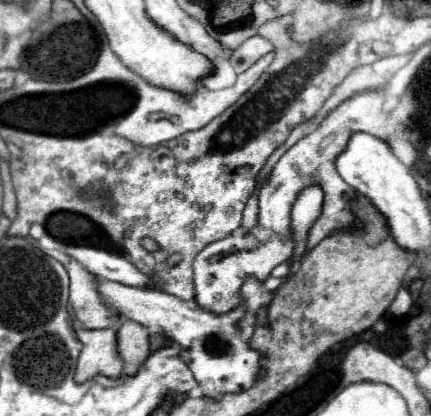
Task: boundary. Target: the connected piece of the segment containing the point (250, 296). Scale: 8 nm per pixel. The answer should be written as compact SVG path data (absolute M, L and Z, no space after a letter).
M247 279L245 285L243 285L243 307L247 309L247 317L243 321L239 321L239 325L245 327L247 323L251 323L255 319L255 311L259 307L269 305L271 297L273 295L263 289L263 283L259 283L255 279Z

